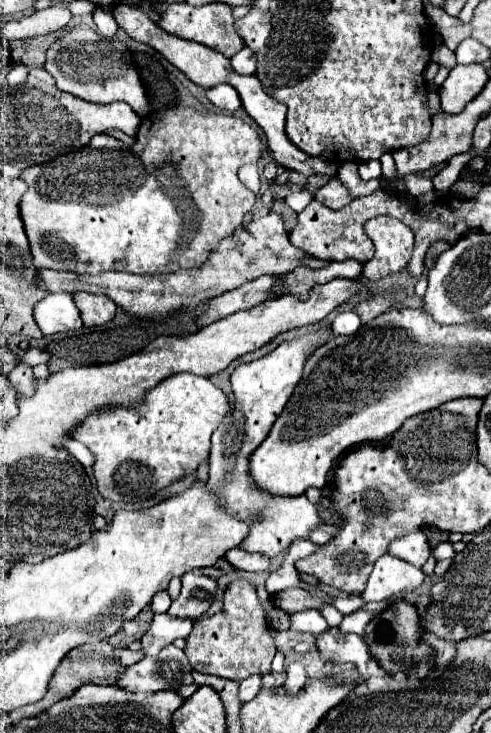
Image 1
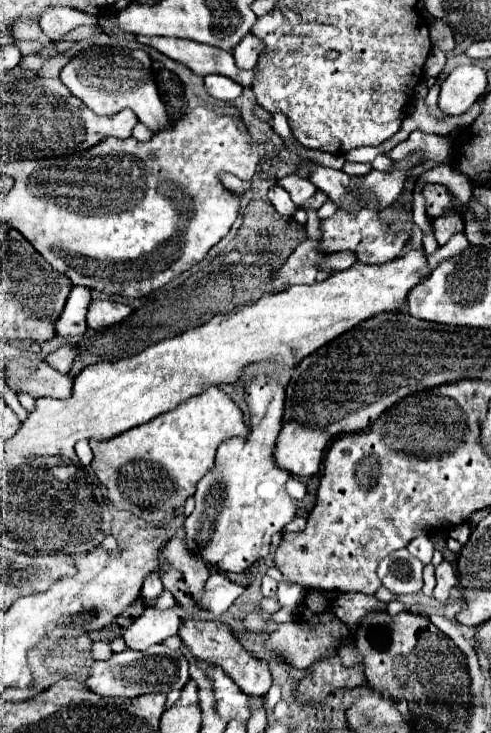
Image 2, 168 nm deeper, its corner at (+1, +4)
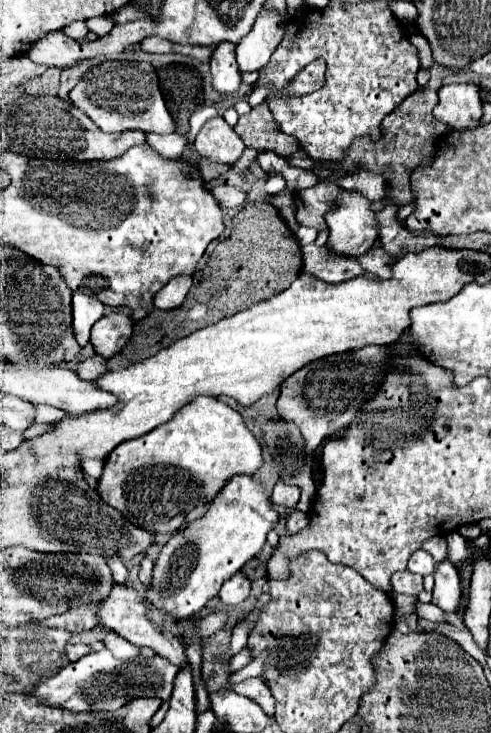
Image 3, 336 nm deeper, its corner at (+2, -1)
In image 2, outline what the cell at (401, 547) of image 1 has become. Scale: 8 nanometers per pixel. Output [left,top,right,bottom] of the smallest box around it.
[406,535,434,565]

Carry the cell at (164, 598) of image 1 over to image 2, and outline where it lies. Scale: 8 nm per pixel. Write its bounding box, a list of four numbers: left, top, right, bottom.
[142,575,164,601]

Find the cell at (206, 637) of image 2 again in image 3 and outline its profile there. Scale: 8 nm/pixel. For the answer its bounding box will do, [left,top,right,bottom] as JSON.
[233,678,275,716]

